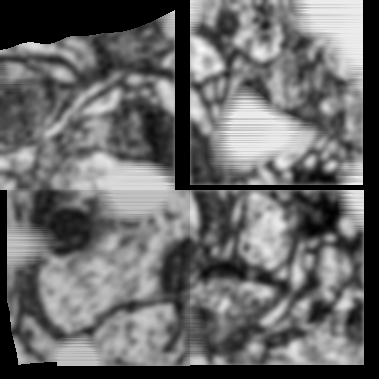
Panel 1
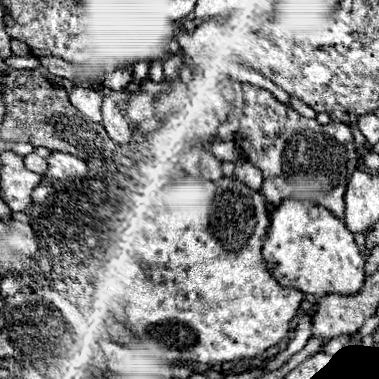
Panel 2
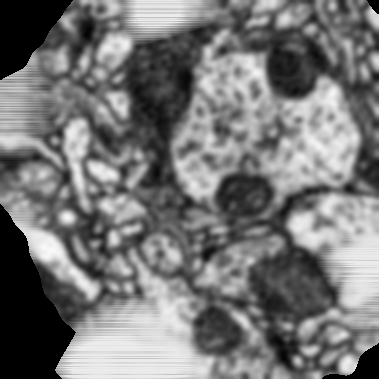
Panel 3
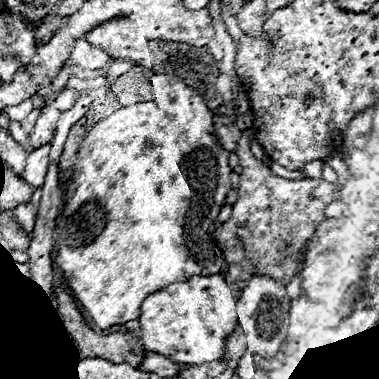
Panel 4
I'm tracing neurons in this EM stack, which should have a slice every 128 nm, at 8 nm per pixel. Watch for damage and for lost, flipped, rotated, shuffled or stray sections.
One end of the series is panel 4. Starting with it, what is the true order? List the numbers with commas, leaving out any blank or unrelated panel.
4, 1, 2, 3

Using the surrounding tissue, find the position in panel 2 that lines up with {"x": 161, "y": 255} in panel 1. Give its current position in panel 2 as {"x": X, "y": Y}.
{"x": 223, "y": 255}

